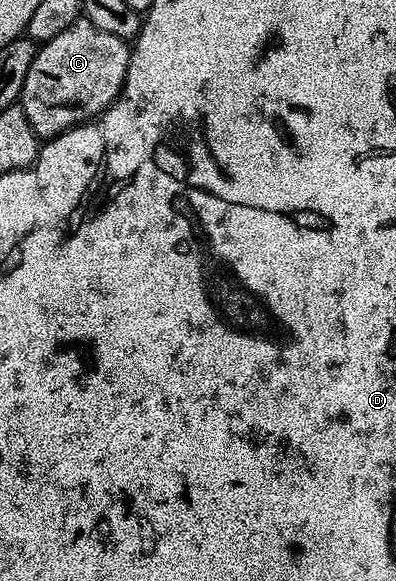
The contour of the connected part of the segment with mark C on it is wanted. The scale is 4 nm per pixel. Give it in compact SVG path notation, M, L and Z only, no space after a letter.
M79 31L58 32L36 51L33 66L29 66L21 100L41 138L60 136L68 128L95 119L111 107L127 77L131 61L128 41L108 32Z

